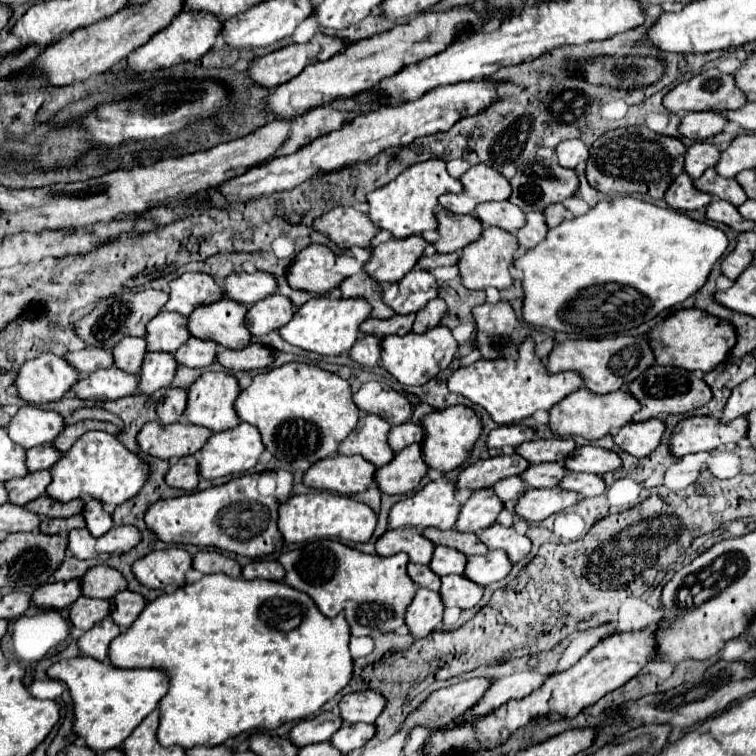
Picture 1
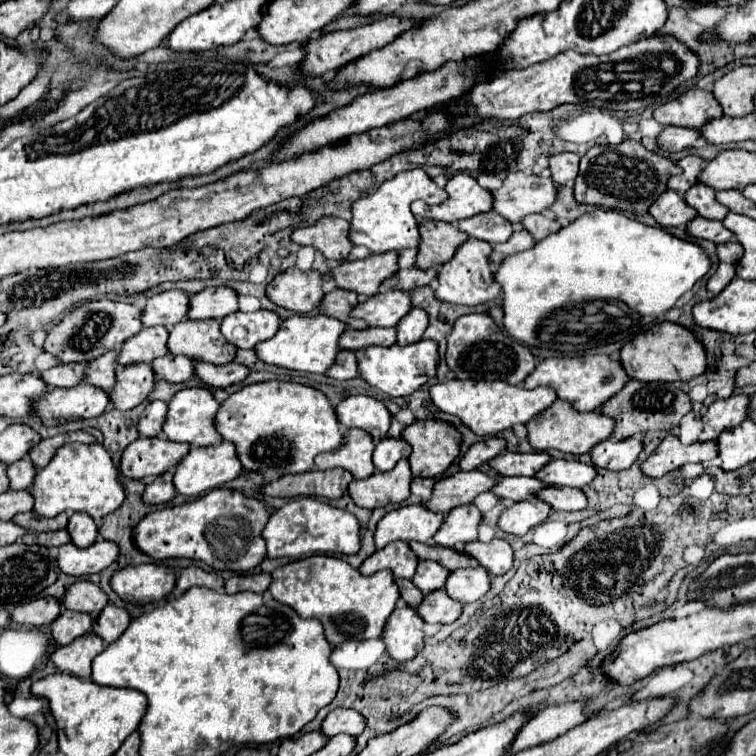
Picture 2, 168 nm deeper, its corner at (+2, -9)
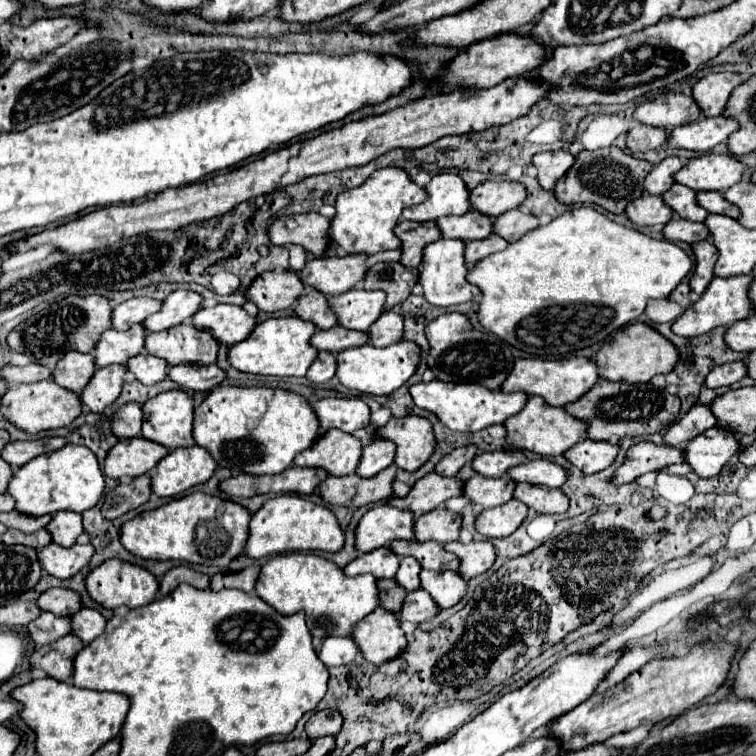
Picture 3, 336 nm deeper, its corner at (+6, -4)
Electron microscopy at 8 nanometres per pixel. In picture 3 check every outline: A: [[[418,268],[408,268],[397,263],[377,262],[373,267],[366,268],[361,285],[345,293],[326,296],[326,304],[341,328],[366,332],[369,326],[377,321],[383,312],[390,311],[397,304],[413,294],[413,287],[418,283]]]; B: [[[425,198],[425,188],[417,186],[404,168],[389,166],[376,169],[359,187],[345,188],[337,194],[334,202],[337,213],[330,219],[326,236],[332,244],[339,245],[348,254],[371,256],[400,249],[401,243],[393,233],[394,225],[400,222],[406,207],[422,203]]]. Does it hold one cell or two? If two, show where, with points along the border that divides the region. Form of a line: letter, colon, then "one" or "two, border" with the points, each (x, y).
A: two, border (360, 286), (366, 290), (378, 289), (385, 293), (384, 311)
B: one

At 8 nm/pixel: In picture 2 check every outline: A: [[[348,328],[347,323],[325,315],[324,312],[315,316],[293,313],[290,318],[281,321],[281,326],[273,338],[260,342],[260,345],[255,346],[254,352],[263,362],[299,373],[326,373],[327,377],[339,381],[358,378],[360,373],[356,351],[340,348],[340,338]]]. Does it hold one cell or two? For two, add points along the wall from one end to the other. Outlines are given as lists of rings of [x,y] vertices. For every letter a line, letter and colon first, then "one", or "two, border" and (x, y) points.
A: two, border (342, 349), (334, 361), (326, 373)

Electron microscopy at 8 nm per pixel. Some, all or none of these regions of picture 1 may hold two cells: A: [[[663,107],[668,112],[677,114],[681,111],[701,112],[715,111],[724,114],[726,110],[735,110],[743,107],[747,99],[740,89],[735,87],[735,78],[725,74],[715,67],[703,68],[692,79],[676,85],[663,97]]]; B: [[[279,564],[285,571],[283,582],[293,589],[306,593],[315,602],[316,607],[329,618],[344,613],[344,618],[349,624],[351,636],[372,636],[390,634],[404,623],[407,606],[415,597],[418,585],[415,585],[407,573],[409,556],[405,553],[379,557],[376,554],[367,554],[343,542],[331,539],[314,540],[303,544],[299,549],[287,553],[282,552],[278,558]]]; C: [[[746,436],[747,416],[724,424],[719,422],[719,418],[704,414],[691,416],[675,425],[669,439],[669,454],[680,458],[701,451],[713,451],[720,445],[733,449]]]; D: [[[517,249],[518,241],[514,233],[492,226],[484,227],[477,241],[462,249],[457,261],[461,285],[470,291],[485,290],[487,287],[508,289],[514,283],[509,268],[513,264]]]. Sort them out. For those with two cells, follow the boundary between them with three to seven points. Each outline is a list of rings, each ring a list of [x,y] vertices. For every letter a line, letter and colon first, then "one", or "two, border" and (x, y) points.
A: one
B: one
C: one
D: one

